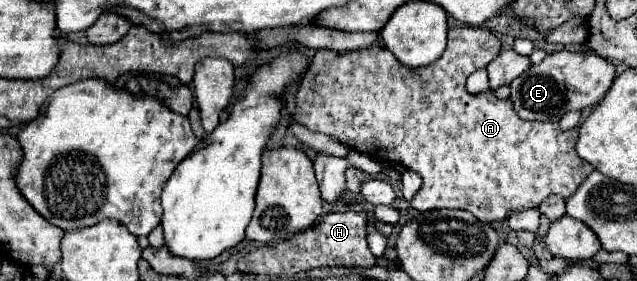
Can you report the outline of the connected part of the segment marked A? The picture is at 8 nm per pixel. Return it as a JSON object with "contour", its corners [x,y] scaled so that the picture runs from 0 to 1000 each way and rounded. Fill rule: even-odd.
{"contour":[[[744,93],[706,100],[697,192],[666,242],[634,242],[603,164],[581,164],[540,192],[499,178],[468,306],[462,427],[600,584],[625,577],[656,612],[666,633],[666,662],[644,726],[659,754],[688,740],[735,747],[754,790],[779,790],[797,776],[807,747],[845,740],[860,698],[895,705],[911,648],[932,605],[923,577],[911,569],[901,534],[911,456],[901,448],[885,470],[876,434],[823,434],[810,413],[801,356],[785,356],[776,327],[732,327],[732,278],[763,242],[782,185],[785,142],[763,100]]]}

